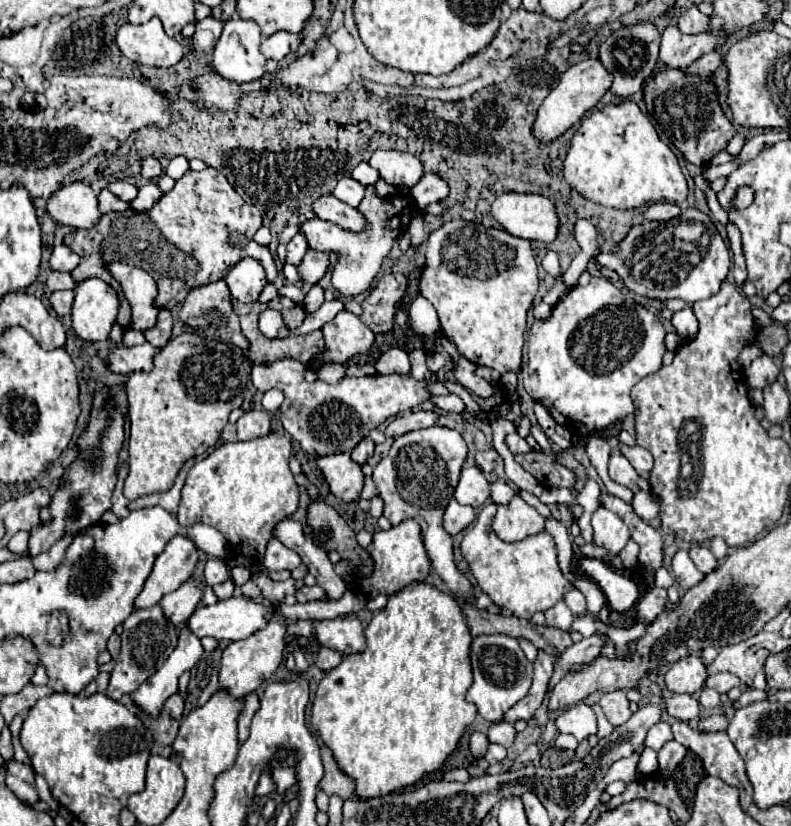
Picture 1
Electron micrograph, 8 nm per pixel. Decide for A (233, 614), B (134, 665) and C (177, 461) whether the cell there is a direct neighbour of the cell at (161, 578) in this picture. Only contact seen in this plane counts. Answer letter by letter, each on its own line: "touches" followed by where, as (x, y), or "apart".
A: apart
B: touches (146, 607)
C: apart

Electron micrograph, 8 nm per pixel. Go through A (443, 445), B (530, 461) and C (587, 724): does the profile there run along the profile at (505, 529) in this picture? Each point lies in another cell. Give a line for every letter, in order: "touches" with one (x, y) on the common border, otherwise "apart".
A: apart
B: apart
C: apart

